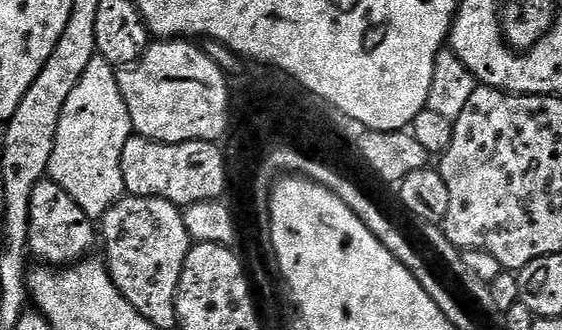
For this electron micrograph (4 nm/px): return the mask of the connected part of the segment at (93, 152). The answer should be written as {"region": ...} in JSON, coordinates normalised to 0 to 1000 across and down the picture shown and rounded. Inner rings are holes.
{"region":[[[174,164],[158,188],[158,212],[144,224],[144,248],[123,285],[109,370],[101,382],[101,430],[84,506],[87,542],[101,552],[144,636],[164,661],[181,661],[222,591],[215,527],[215,455],[237,409],[230,333],[215,297],[206,197],[187,188]]]}

